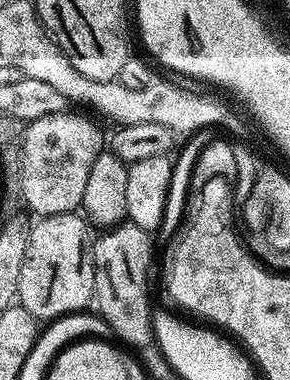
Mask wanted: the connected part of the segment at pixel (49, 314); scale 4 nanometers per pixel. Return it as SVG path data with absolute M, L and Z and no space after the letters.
M82 214L45 215L39 224L30 228L25 249L25 261L21 261L21 281L18 302L39 321L50 321L61 315L70 315L84 310L95 294L95 262L93 261L93 234L87 228L88 220Z

